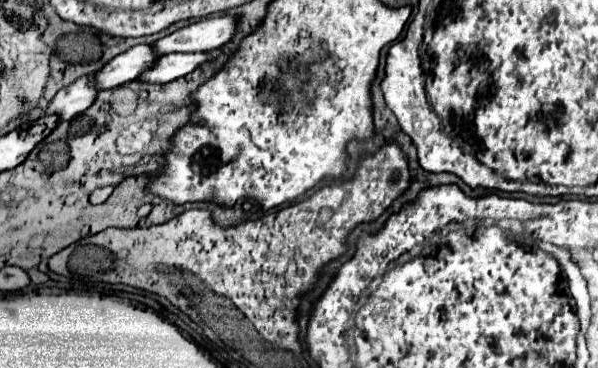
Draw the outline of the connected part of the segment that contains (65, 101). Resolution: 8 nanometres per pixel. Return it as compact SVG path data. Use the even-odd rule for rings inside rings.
M94 73L82 75L78 77L78 81L56 93L56 97L50 101L46 109L46 115L56 113L60 115L60 121L70 121L76 115L82 115L94 103L96 97L98 97L96 75Z

